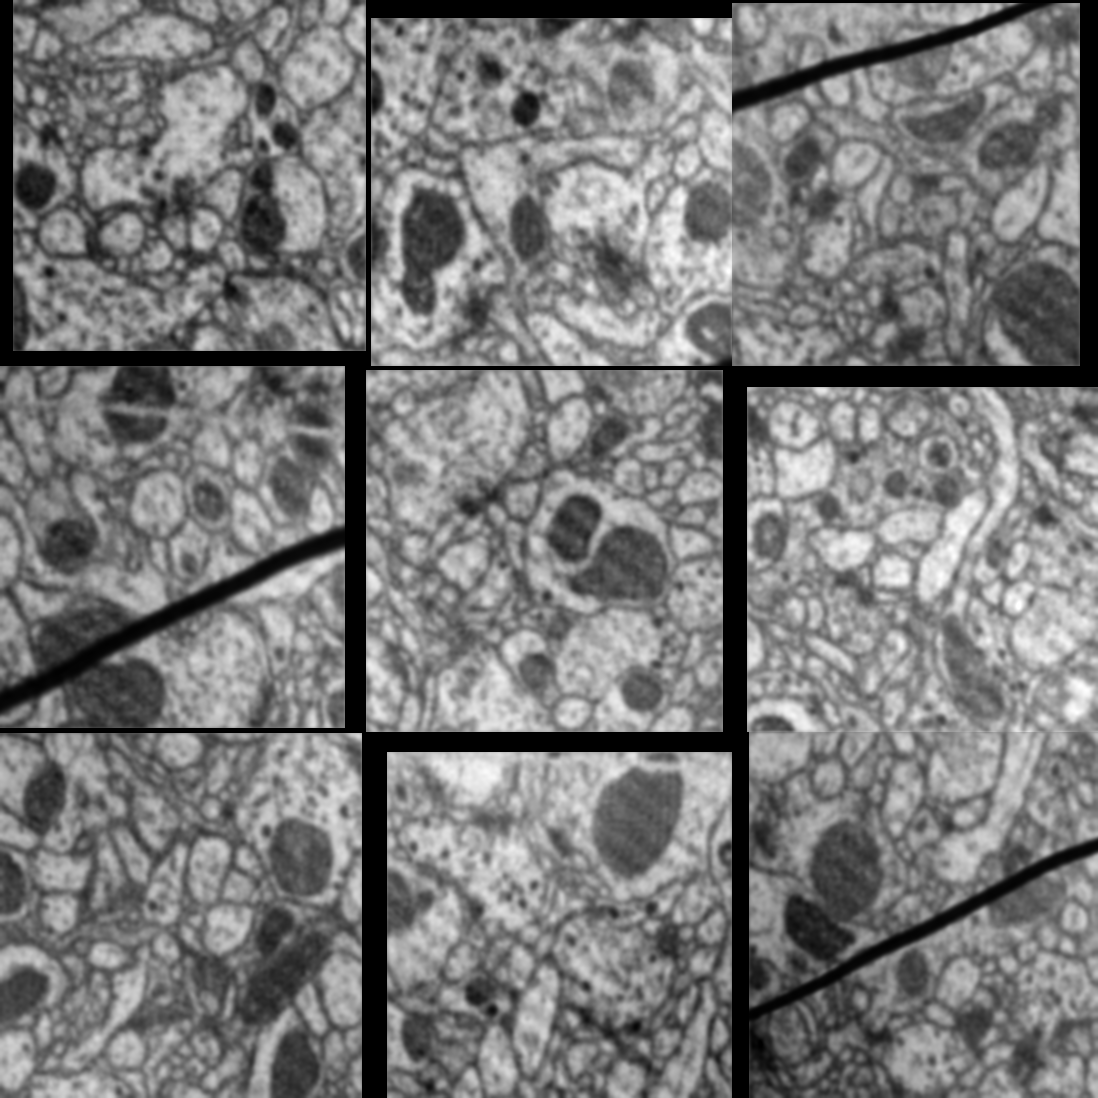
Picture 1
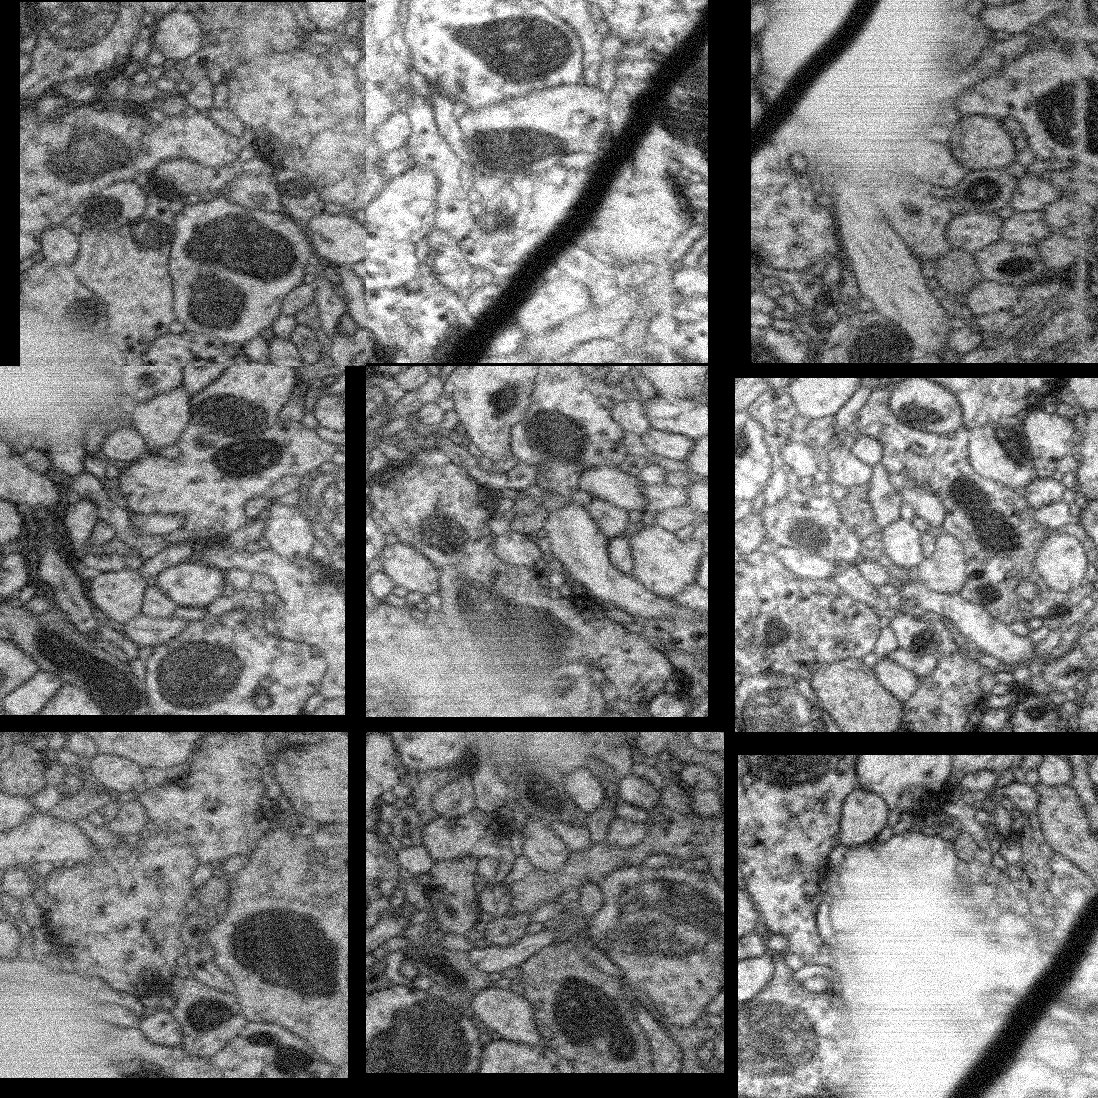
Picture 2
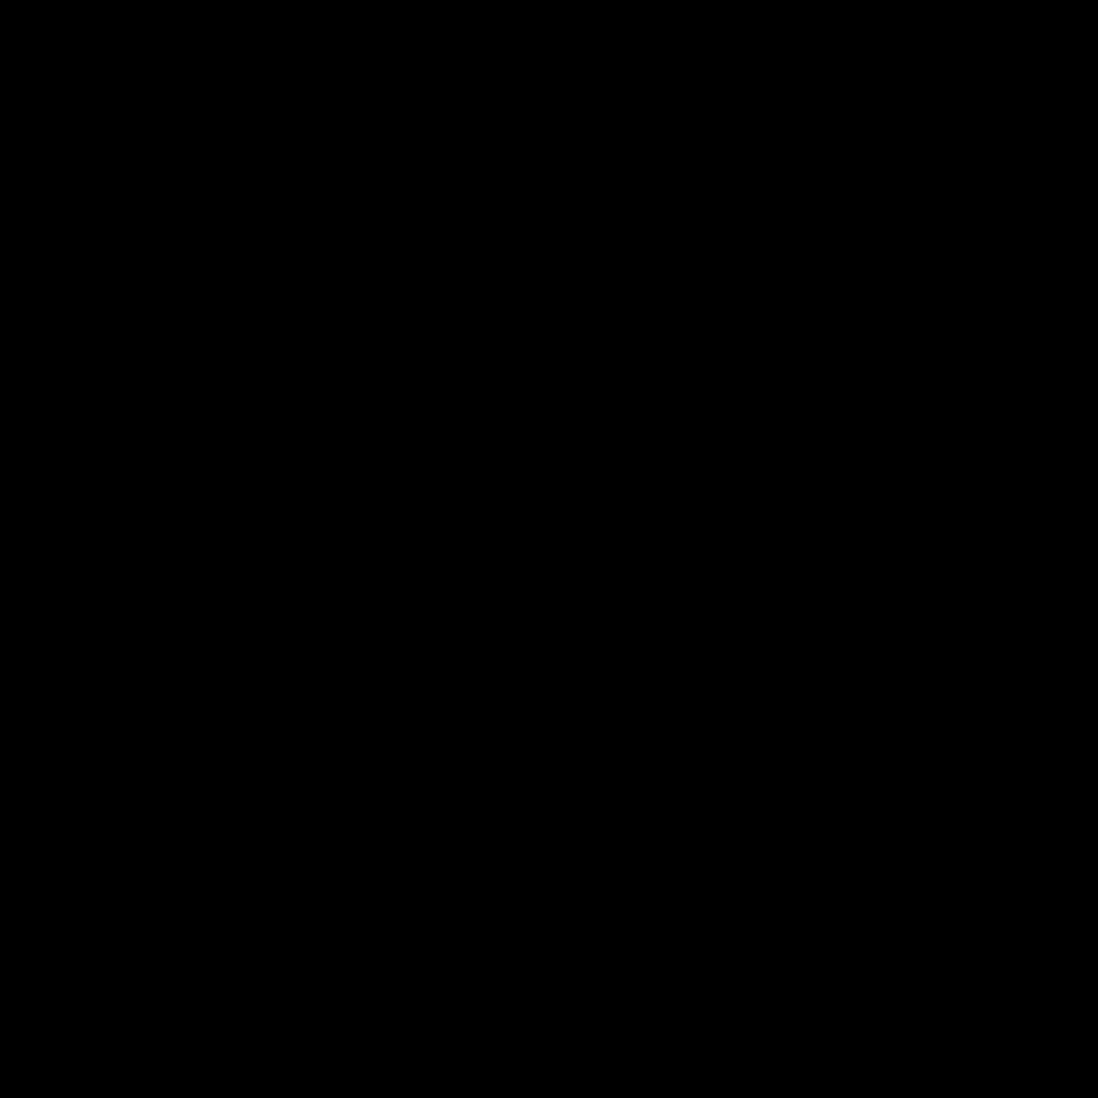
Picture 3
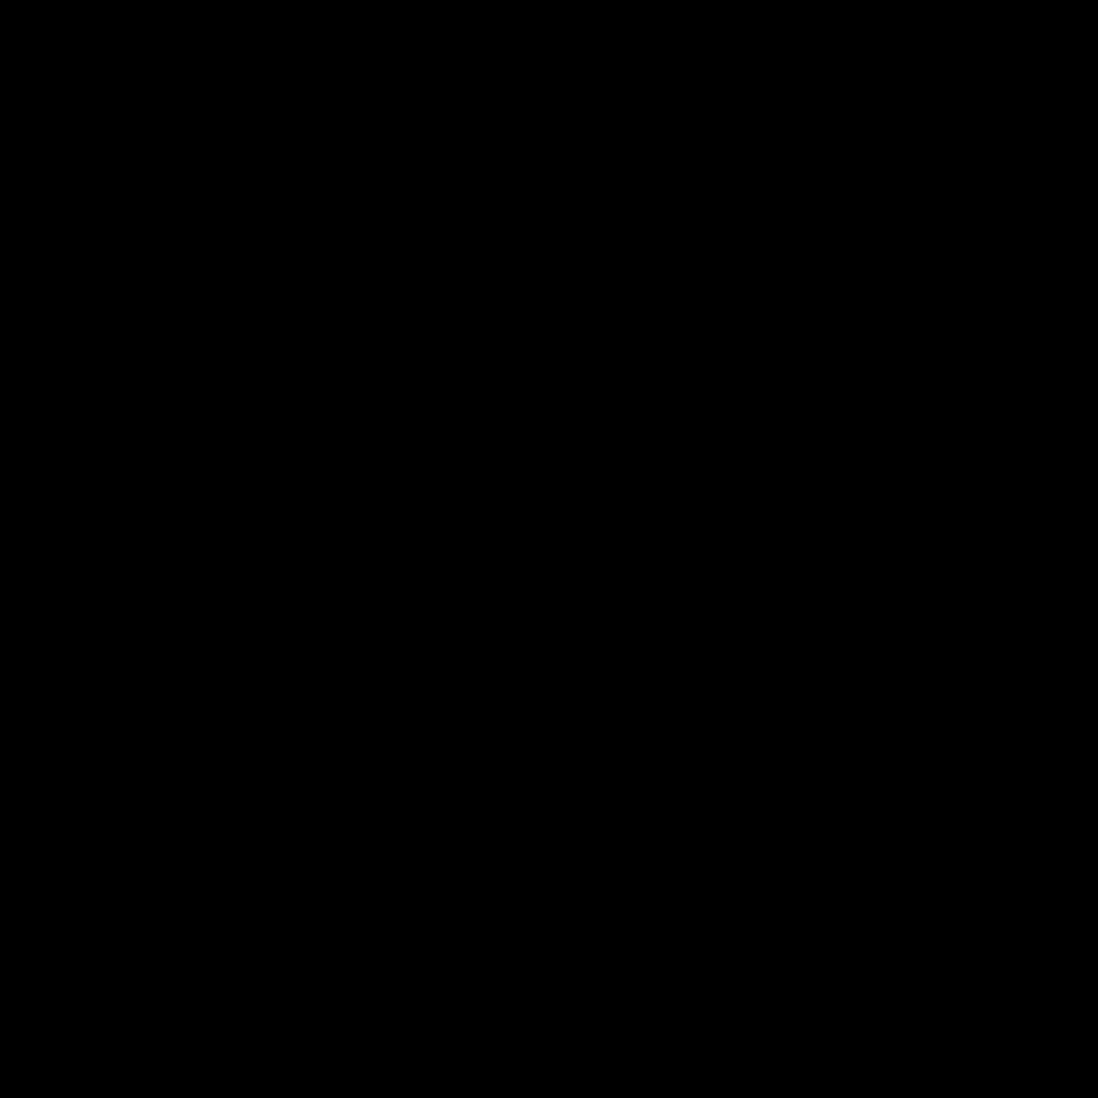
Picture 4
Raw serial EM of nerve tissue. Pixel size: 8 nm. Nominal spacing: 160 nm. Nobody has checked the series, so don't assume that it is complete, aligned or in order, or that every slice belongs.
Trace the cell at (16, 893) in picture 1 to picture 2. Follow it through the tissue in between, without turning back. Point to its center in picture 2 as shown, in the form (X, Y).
(155, 369)

